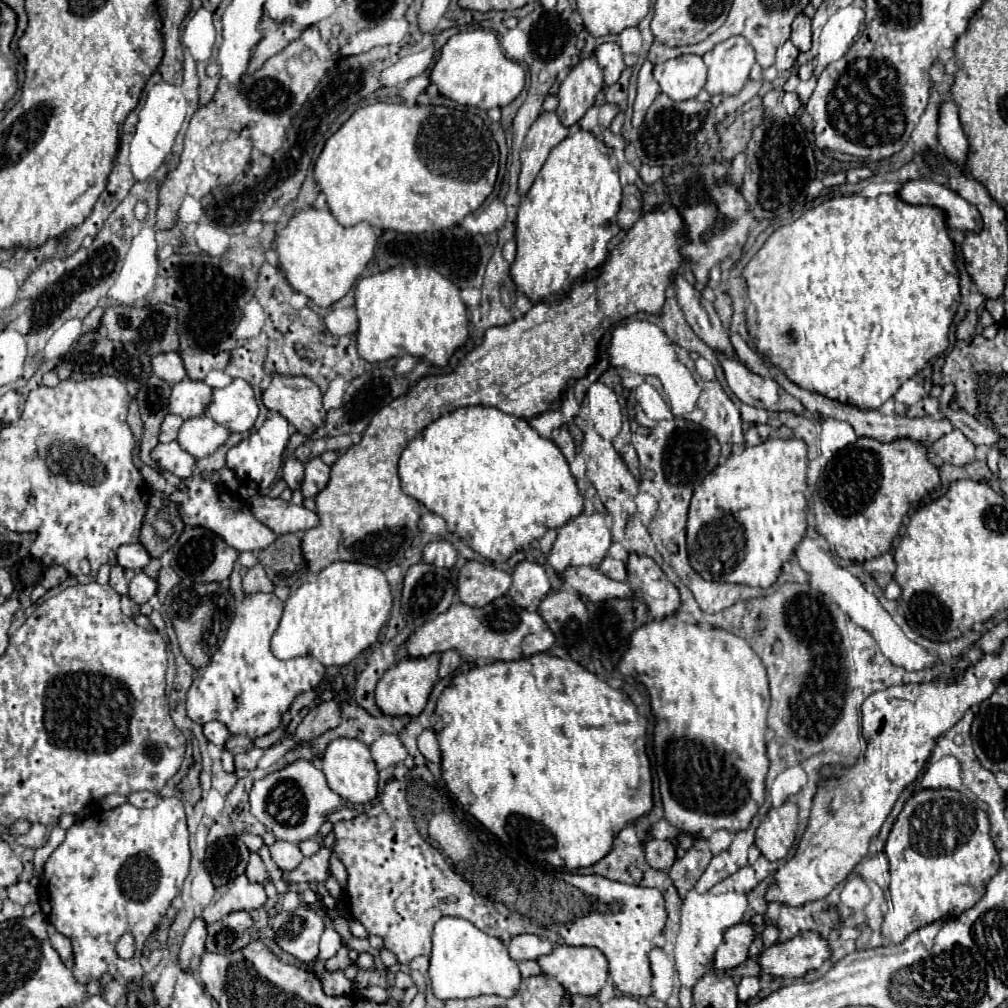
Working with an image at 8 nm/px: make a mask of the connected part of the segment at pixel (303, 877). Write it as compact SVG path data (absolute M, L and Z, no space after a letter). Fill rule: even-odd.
M322 847L316 855L312 855L310 859L304 859L302 865L284 875L284 881L290 885L298 885L298 883L324 883L330 875L330 857L332 857L332 849Z

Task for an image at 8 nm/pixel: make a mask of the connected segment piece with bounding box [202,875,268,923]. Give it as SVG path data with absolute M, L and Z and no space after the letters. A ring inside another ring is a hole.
M246 875L226 883L217 888L212 903L202 911L202 917L206 923L220 921L228 913L234 911L254 911L262 909L268 901L268 895L264 891L264 885L252 883L246 879Z

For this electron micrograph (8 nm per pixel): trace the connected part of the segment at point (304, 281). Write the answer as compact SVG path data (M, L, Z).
M306 209L296 213L286 229L276 235L276 251L280 257L280 269L288 283L310 297L320 307L330 307L340 301L374 259L376 243L382 230L370 223L358 223L354 227L342 227L328 209Z

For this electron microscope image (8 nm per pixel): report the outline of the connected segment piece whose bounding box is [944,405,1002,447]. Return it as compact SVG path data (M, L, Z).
M952 405L944 407L944 415L946 419L956 427L960 429L974 445L996 445L998 439L1002 439L1000 433L996 433L994 427L988 427L988 425L982 425L978 419L974 419L972 415L968 415L964 409L956 409Z

